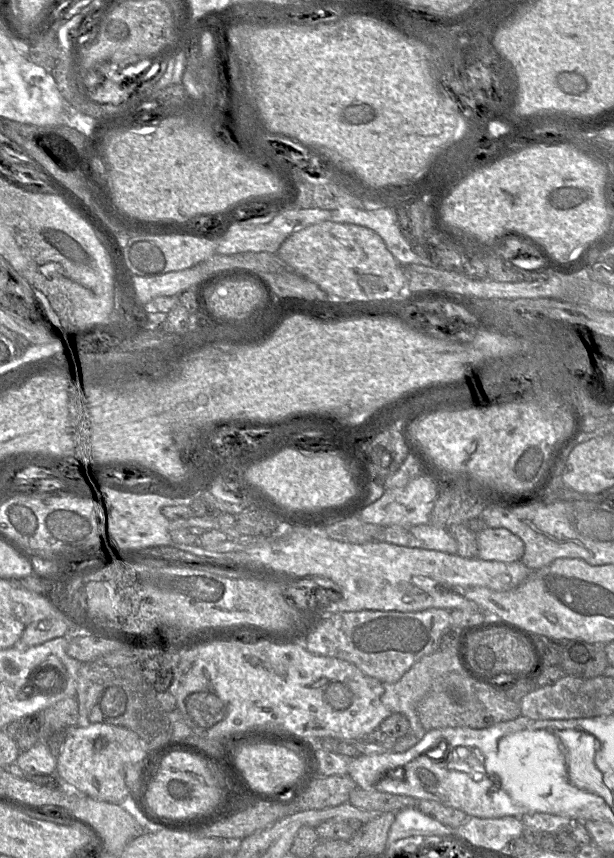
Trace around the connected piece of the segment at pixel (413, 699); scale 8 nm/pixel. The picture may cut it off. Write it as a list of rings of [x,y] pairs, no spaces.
[[[455,647],[455,649],[439,649],[418,660],[398,681],[384,683],[384,693],[381,696],[381,702],[391,713],[403,714],[409,720],[410,732],[407,734],[422,737],[426,730],[422,727],[417,715],[417,704],[429,691],[434,679],[447,672],[461,670],[467,672],[461,659],[459,647]]]

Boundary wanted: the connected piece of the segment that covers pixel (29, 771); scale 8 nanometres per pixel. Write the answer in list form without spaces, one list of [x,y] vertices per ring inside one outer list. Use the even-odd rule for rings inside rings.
[[[40,741],[31,749],[21,751],[15,763],[24,775],[48,775],[54,773],[57,759],[47,741]]]

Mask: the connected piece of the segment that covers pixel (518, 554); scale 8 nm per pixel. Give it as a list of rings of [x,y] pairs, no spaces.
[[[478,520],[469,521],[467,525],[471,530],[476,530],[478,559],[504,563],[521,560],[525,550],[524,543],[509,530],[478,526]]]

